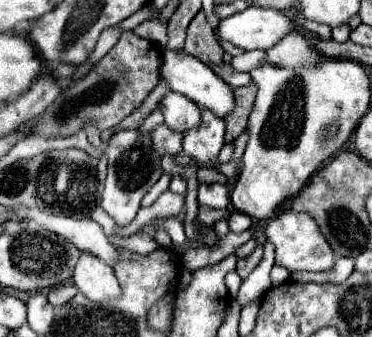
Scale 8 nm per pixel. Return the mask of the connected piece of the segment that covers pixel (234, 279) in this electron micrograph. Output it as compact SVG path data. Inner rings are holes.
M236 271L229 272L225 277L226 287L228 289L229 296L235 298L238 294L239 288L241 286L242 280Z

